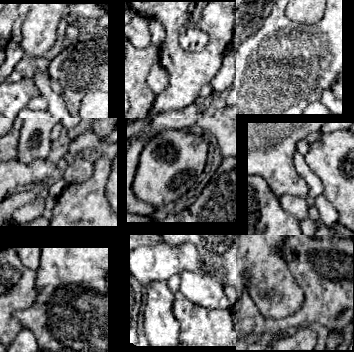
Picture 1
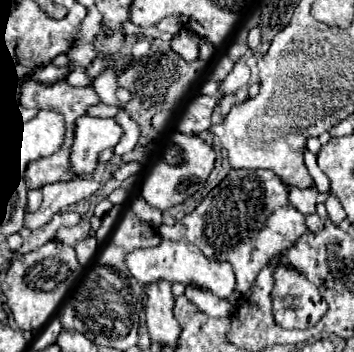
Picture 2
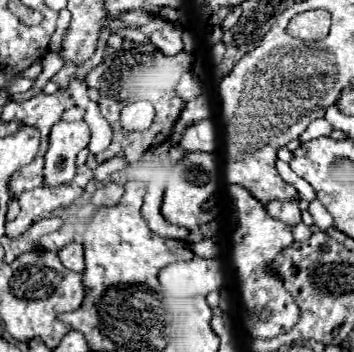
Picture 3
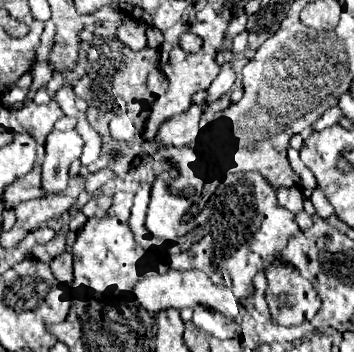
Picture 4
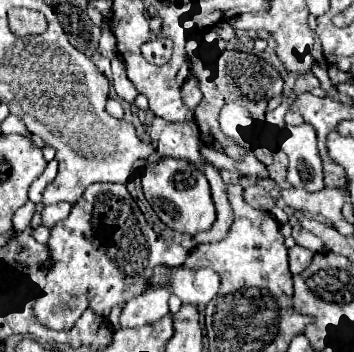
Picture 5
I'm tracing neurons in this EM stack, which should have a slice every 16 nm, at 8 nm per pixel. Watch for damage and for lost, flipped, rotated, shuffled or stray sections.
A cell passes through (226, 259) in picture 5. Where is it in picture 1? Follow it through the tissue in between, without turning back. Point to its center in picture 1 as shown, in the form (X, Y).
(73, 314)

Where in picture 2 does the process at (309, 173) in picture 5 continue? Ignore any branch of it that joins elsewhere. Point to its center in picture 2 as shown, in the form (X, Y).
(95, 132)

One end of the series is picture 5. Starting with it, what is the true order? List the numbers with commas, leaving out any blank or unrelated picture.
5, 1, 3, 4, 2

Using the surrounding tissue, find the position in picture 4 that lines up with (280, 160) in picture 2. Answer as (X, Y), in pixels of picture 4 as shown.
(265, 160)

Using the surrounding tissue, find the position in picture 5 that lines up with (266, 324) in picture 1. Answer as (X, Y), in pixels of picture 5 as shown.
(67, 337)

